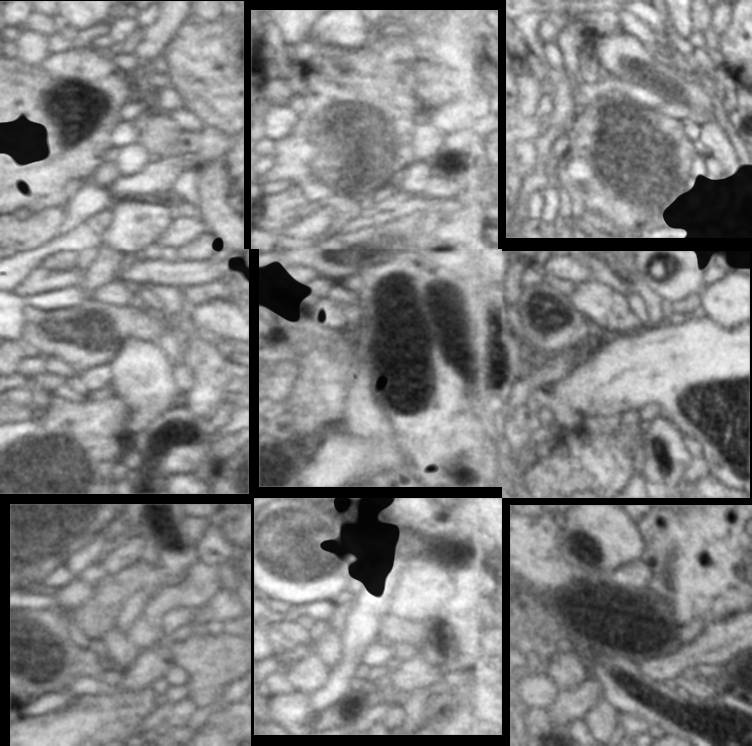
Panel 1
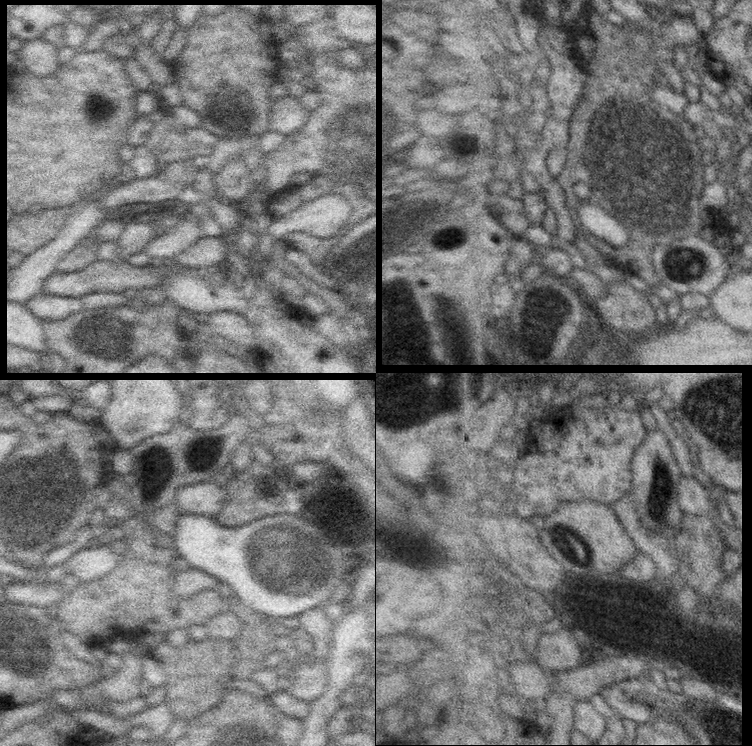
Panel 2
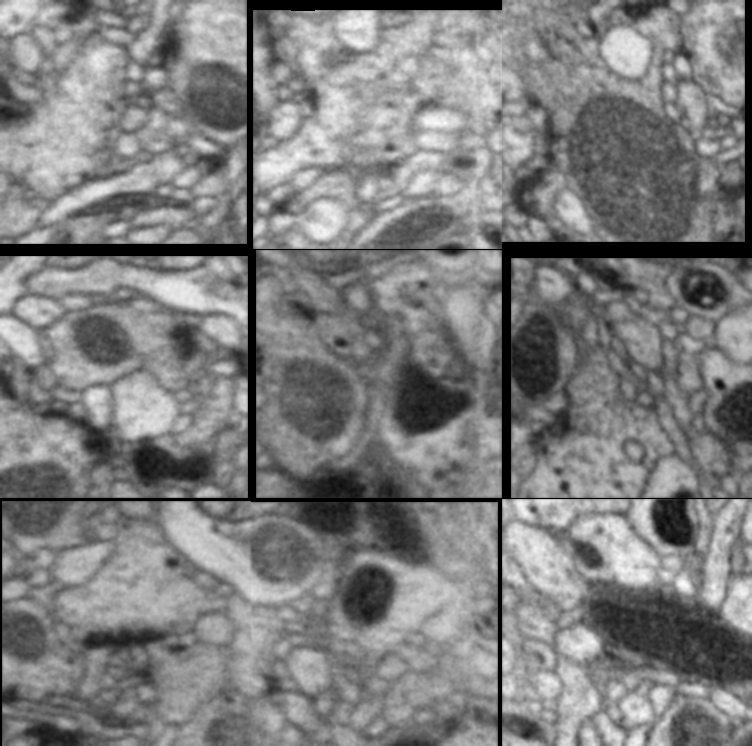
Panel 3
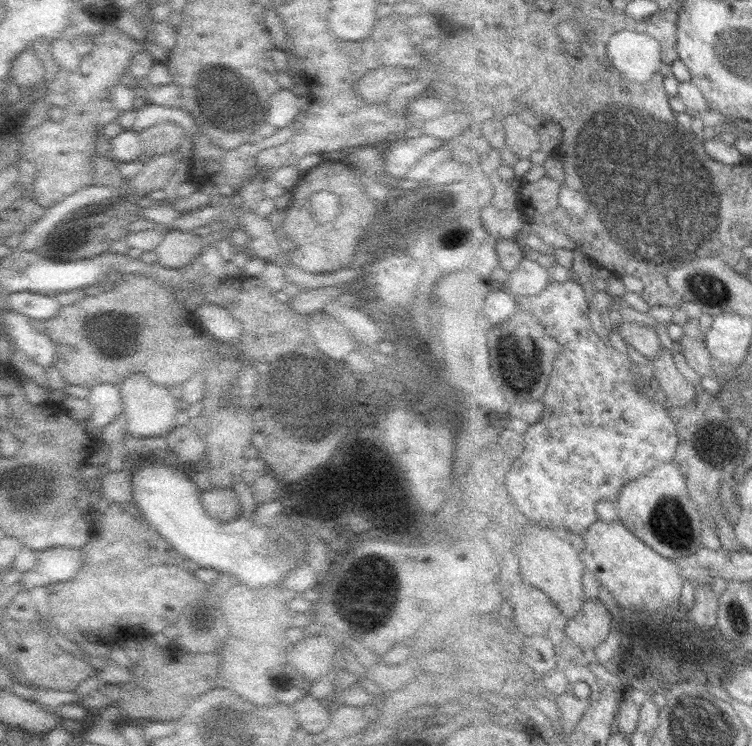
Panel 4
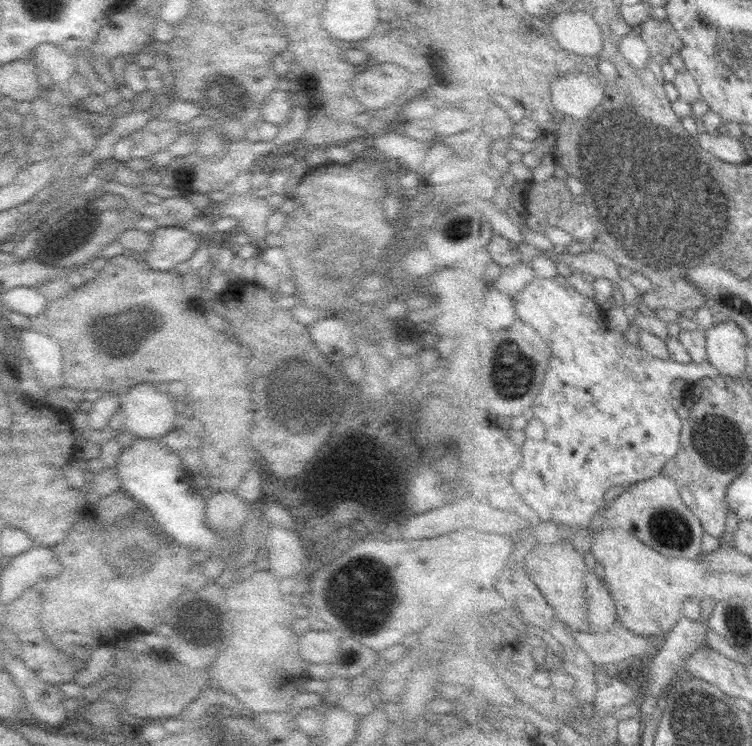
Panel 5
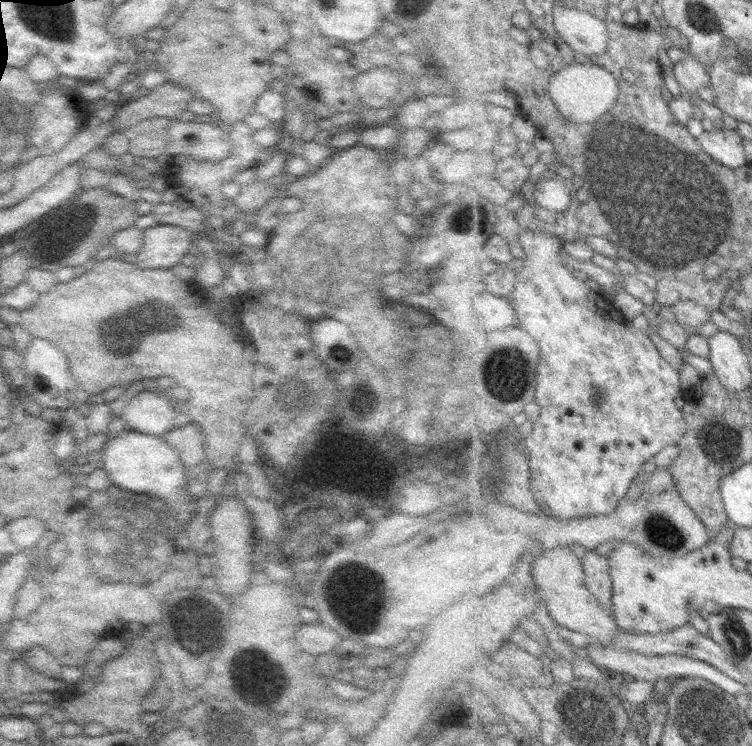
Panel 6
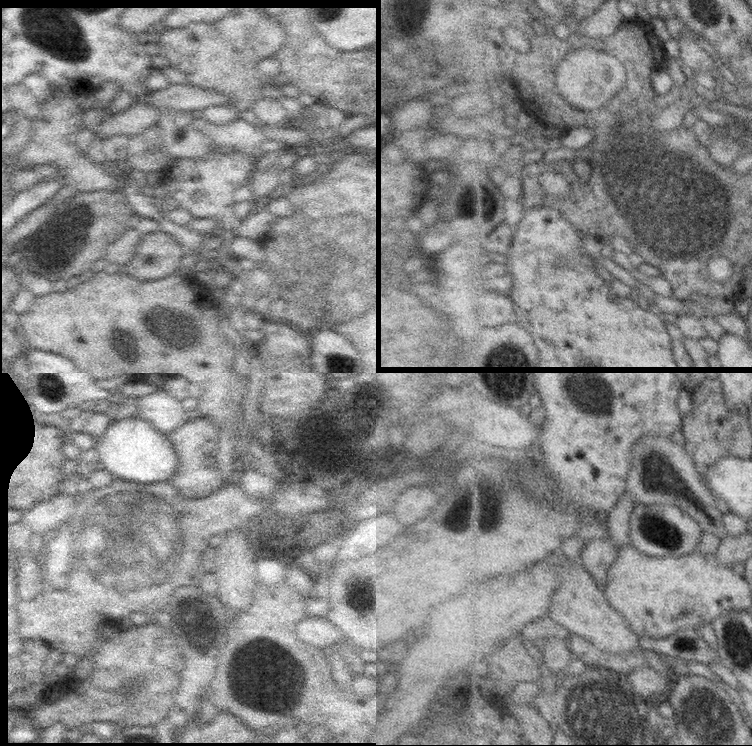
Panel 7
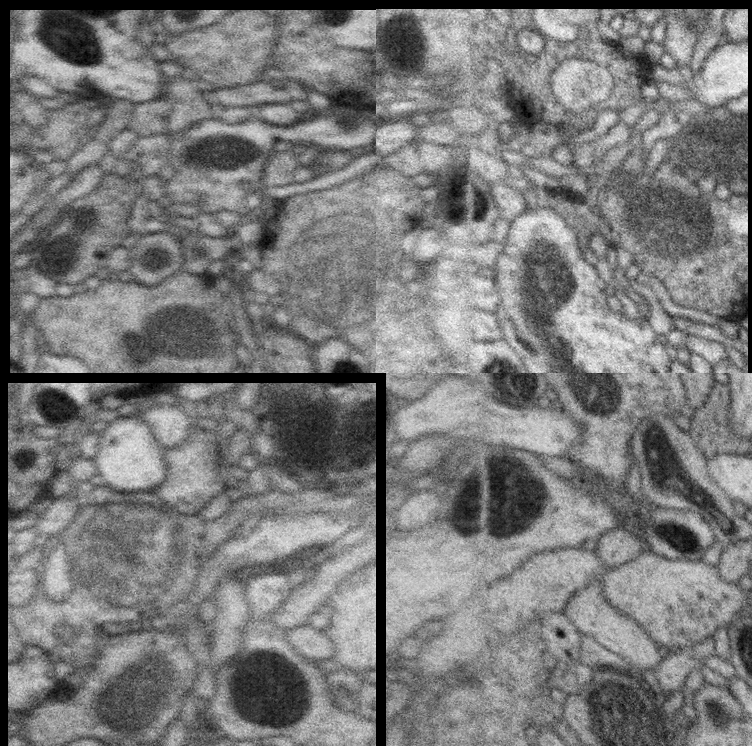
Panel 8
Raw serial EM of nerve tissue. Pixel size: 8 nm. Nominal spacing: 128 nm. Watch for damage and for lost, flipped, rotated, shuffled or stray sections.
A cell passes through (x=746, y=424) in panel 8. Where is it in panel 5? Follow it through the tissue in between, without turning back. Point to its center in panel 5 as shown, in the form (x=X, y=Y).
(x=726, y=342)

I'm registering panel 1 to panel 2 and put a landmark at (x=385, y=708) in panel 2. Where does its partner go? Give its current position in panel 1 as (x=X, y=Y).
(x=398, y=697)

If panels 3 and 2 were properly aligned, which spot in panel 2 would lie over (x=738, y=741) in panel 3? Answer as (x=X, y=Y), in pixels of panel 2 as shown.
(x=728, y=739)

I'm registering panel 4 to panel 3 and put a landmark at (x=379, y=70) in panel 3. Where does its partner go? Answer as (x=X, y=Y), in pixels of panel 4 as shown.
(x=377, y=60)

